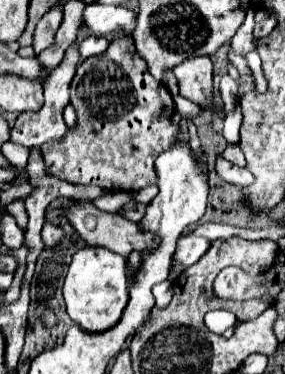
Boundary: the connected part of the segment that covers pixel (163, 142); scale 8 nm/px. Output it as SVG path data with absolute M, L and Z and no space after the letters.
M118 37L110 43L108 51L98 57L84 59L78 65L78 71L70 85L70 103L78 113L78 127L70 129L68 135L60 141L46 143L42 151L42 159L46 163L46 171L58 179L78 185L98 185L104 191L138 191L140 187L156 183L154 161L160 153L172 147L174 141L180 139L180 129L170 123L174 113L174 101L170 91L162 81L152 79L148 73L146 61L138 55L132 37Z

